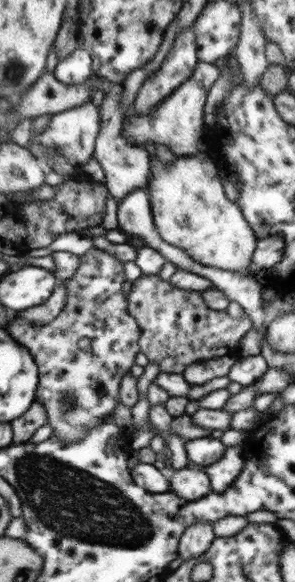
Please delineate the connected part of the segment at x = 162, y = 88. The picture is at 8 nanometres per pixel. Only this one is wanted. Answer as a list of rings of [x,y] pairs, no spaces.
[[[192,26],[177,33],[173,48],[160,68],[146,78],[134,100],[134,115],[145,116],[178,86],[181,86],[196,69],[197,45]]]

